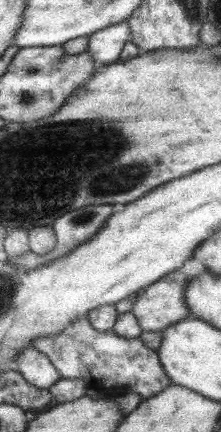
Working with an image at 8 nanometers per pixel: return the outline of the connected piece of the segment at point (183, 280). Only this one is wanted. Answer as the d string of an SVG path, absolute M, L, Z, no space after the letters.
M173 272L144 290L135 304L135 314L147 332L165 331L176 322L191 316L187 290L191 278Z

